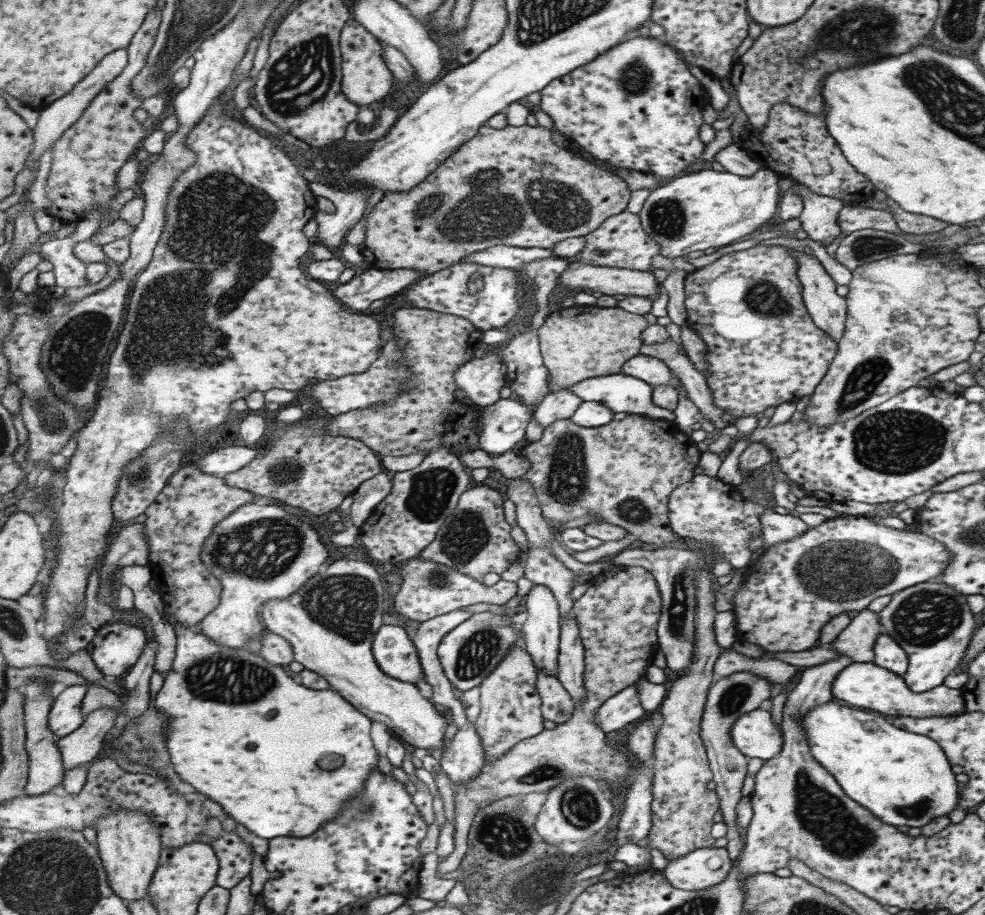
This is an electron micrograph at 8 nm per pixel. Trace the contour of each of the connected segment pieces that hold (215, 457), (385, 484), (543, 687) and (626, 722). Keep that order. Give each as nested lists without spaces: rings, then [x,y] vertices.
[[[247,445],[220,448],[199,459],[195,466],[203,469],[203,472],[216,474],[225,479],[228,474],[251,464],[260,451],[254,446]]]
[[[383,470],[377,476],[366,480],[353,494],[354,503],[350,508],[352,524],[360,528],[373,515],[373,510],[383,502],[392,491],[393,483],[389,474]]]
[[[537,671],[536,687],[541,699],[540,711],[543,719],[555,724],[570,719],[575,709],[574,702],[556,677]]]
[[[633,684],[626,686],[596,708],[594,721],[604,733],[631,727],[643,716],[644,708],[640,705],[637,687]]]

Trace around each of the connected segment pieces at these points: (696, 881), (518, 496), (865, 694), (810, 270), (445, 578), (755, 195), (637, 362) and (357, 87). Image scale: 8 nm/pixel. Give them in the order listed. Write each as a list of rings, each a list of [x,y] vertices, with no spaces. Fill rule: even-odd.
[[[697,848],[687,856],[669,860],[661,874],[673,888],[683,891],[709,889],[727,877],[731,862],[726,848]]]
[[[501,478],[501,481],[507,485],[507,500],[515,506],[516,525],[523,530],[528,543],[527,558],[525,559],[523,577],[529,579],[533,584],[546,586],[556,600],[560,618],[572,614],[572,604],[575,600],[570,595],[571,589],[576,584],[576,577],[573,571],[557,560],[557,557],[550,551],[550,538],[552,538],[552,528],[550,522],[541,517],[541,510],[538,504],[538,497],[534,495],[533,484],[529,480],[518,478]]]
[[[851,662],[835,677],[831,685],[835,698],[843,700],[855,709],[868,708],[891,716],[951,716],[965,712],[960,689],[951,689],[941,684],[925,692],[913,692],[908,689],[902,675],[896,675],[872,662]]]
[[[804,250],[795,251],[796,277],[800,282],[802,301],[806,311],[809,313],[813,324],[824,330],[836,343],[841,338],[846,317],[845,299],[835,293],[835,282],[827,275],[823,266],[815,259],[803,253]]]
[[[422,557],[421,559],[410,559],[398,571],[404,578],[404,582],[401,584],[399,592],[394,596],[397,615],[405,616],[407,619],[419,623],[431,620],[436,616],[449,614],[463,606],[477,604],[477,602],[503,605],[518,592],[514,582],[499,579],[495,584],[485,588],[479,582],[475,582],[474,577],[467,576],[466,573],[433,560],[425,560]]]
[[[713,169],[692,170],[686,174],[678,174],[674,179],[669,178],[663,186],[650,189],[636,215],[640,218],[641,228],[658,244],[660,255],[665,258],[677,258],[695,250],[719,248],[737,242],[747,234],[755,234],[753,230],[763,230],[775,221],[777,203],[782,194],[777,187],[779,179],[776,172],[767,169],[759,169],[751,176],[737,176]]]
[[[637,354],[626,360],[621,366],[620,373],[625,376],[643,380],[651,387],[665,385],[679,390],[677,380],[671,376],[670,370],[660,360],[653,356]]]
[[[353,18],[342,30],[341,48],[344,72],[342,89],[347,98],[359,106],[367,106],[377,100],[383,100],[393,90],[395,78],[394,72],[387,66],[386,57],[383,56],[384,46],[380,38]]]

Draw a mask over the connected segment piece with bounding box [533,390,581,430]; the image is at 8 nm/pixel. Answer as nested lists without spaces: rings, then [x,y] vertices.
[[[569,390],[550,392],[537,405],[533,417],[539,423],[539,428],[545,429],[554,420],[568,419],[579,407],[581,400]]]

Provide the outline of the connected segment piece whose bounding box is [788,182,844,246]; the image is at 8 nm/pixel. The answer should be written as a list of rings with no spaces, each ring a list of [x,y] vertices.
[[[797,182],[788,192],[801,197],[802,211],[798,216],[807,237],[827,246],[840,232],[837,215],[844,205],[842,201],[811,192]]]

